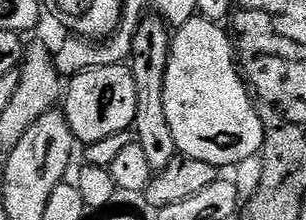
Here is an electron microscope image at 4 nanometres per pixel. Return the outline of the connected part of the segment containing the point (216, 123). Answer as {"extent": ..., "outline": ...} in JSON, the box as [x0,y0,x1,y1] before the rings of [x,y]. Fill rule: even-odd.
{"extent":[163,19,266,169],"outline":[[[188,19],[172,32],[167,73],[163,81],[163,109],[167,109],[171,137],[175,137],[178,152],[186,159],[207,162],[218,169],[232,169],[239,161],[247,161],[247,157],[258,154],[265,145],[266,126],[239,70],[234,44],[226,28],[222,24],[212,23],[210,19]]]}

